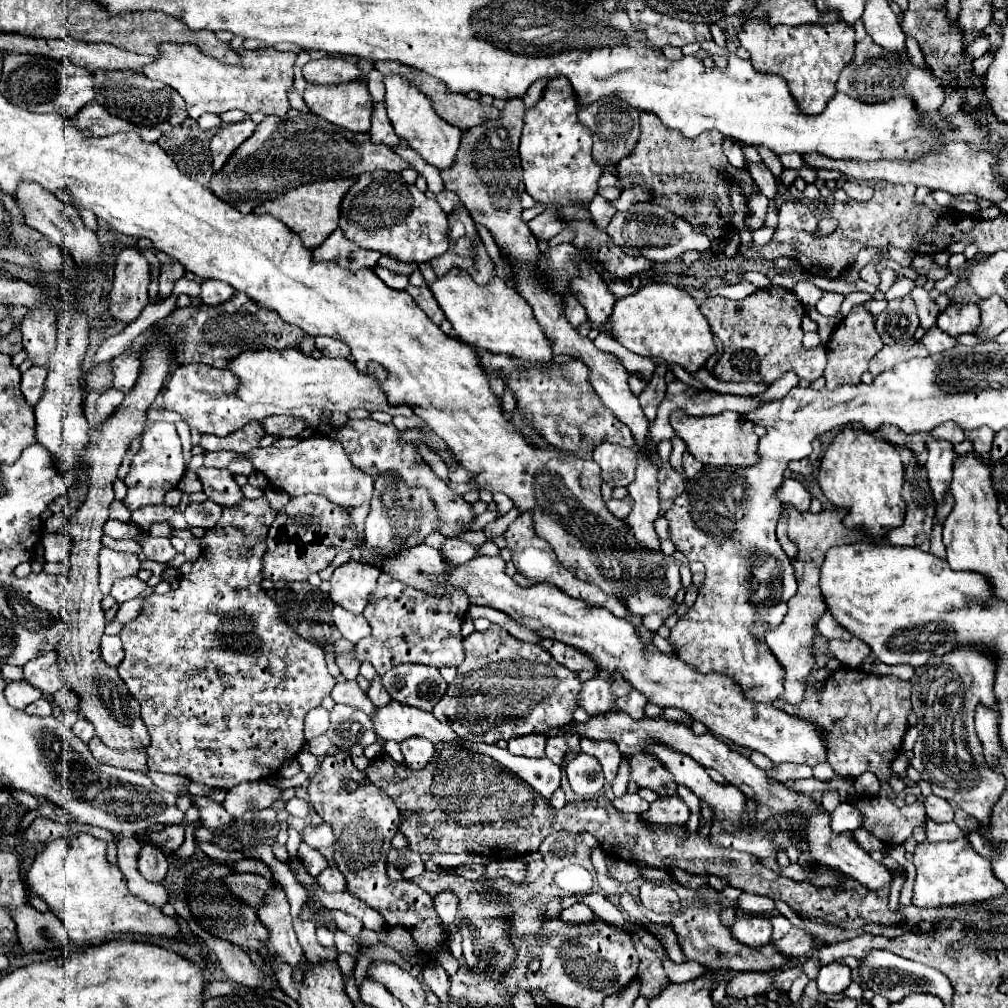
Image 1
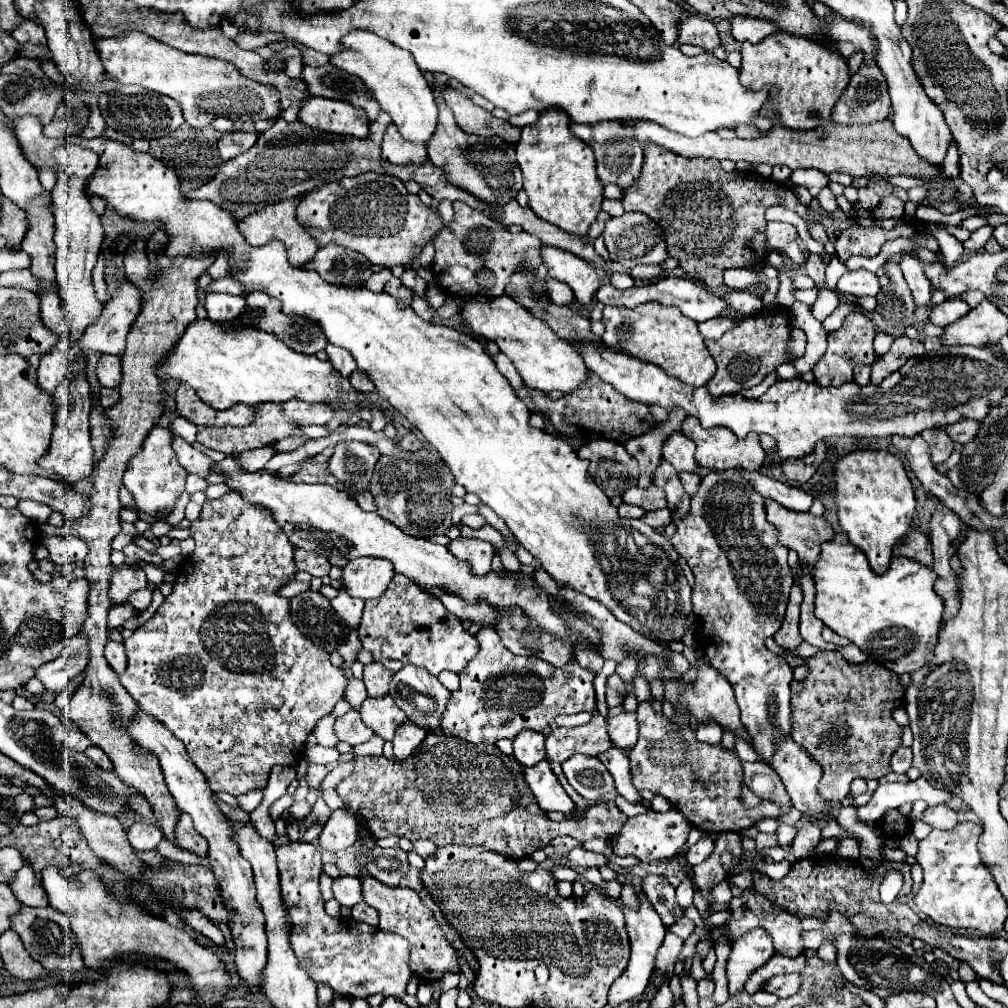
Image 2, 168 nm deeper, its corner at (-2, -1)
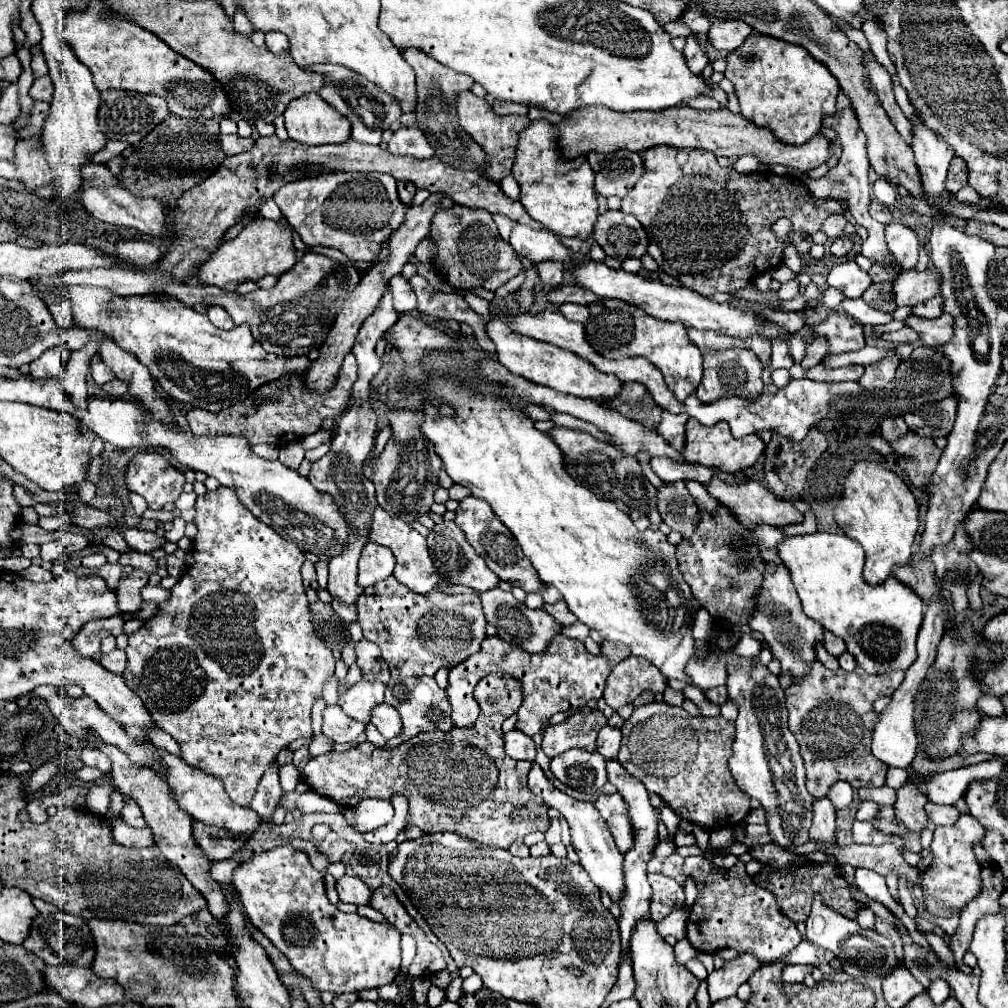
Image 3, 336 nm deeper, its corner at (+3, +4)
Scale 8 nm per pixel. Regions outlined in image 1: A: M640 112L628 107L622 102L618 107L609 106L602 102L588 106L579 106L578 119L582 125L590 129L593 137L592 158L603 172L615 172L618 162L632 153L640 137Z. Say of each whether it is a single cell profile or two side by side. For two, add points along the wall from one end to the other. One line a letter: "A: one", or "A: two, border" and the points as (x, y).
A: one

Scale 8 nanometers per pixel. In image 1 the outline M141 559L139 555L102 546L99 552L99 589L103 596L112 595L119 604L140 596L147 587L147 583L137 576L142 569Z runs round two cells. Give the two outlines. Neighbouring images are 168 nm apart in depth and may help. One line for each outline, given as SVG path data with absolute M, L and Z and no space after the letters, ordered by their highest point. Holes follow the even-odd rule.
M102 546L99 552L99 589L103 596L110 594L112 584L116 580L137 576L142 569L141 559L139 555L113 551Z
M138 576L125 577L116 580L112 584L109 595L112 595L116 602L121 604L124 601L135 599L146 589L147 583L140 580Z

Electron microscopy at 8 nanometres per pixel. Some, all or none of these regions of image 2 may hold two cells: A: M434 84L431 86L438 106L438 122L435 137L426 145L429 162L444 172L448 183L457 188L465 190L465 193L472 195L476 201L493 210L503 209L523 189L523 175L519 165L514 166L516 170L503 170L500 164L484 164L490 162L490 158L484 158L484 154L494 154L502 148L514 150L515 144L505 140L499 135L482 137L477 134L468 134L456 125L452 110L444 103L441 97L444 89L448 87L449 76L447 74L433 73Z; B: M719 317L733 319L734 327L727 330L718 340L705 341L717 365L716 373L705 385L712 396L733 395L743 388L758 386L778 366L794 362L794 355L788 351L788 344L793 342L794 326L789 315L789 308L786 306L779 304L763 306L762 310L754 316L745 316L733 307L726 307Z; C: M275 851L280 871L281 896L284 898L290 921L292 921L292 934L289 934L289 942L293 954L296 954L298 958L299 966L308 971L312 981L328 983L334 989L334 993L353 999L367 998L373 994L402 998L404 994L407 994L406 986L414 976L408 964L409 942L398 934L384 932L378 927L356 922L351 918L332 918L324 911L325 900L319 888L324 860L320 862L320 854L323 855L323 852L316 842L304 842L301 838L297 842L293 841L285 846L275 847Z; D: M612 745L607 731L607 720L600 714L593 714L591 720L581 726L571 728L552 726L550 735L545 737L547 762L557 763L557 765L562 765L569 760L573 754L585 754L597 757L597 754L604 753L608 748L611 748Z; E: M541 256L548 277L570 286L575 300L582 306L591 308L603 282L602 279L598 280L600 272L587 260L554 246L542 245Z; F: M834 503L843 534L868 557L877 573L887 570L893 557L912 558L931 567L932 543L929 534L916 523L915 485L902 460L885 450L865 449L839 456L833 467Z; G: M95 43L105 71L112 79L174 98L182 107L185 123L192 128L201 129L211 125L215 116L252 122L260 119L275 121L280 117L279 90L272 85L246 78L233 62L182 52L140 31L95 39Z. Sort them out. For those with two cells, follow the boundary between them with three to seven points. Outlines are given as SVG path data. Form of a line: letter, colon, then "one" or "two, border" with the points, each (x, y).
A: one
B: one
C: one
D: one
E: one
F: two, border (916, 523), (892, 548), (893, 556)
G: one

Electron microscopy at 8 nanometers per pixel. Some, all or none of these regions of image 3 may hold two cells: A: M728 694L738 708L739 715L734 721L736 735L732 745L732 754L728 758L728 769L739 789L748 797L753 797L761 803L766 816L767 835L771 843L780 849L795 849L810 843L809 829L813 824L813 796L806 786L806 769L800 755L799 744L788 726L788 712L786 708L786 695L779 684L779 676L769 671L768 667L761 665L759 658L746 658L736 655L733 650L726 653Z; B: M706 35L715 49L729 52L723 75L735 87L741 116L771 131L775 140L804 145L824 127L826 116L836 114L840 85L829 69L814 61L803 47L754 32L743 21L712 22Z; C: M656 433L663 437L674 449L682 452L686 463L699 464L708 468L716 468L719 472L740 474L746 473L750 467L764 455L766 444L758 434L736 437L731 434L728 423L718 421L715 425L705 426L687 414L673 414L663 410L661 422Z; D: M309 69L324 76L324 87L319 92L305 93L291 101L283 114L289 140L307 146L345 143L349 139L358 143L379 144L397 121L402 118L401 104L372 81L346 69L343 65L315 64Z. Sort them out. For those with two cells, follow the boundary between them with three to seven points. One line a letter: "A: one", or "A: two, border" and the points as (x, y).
A: one
B: two, border (753, 31), (737, 48), (729, 52)
C: two, border (690, 418), (685, 424), (682, 451)
D: two, border (319, 92), (318, 94), (350, 123), (350, 138)

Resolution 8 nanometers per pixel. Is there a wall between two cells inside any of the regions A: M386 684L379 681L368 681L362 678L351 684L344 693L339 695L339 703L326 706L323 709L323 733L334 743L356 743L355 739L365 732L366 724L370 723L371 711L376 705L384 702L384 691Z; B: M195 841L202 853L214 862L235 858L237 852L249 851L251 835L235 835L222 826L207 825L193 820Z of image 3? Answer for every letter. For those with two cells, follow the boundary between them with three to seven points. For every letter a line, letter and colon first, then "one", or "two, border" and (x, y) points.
A: two, border (338, 703), (338, 706), (349, 716), (361, 720), (365, 724)
B: one

